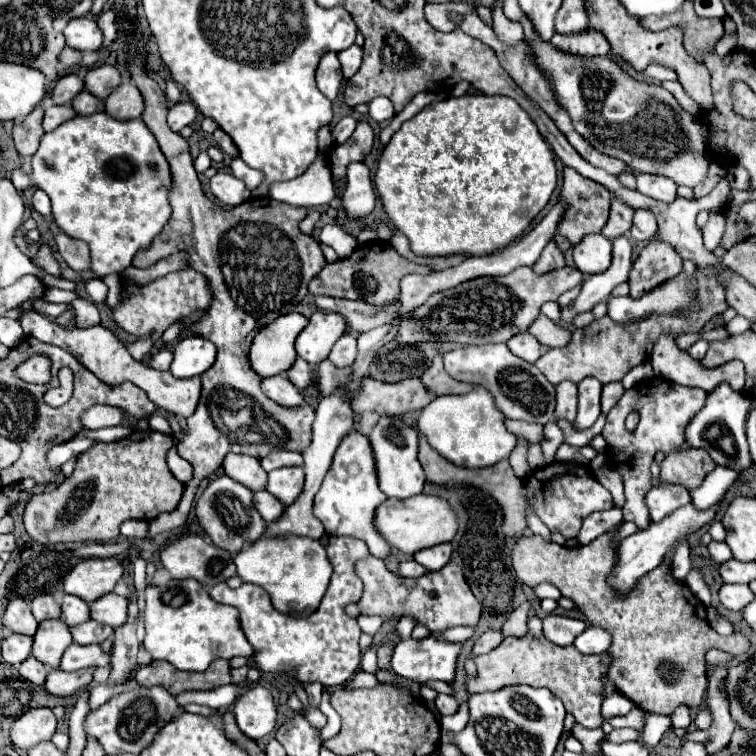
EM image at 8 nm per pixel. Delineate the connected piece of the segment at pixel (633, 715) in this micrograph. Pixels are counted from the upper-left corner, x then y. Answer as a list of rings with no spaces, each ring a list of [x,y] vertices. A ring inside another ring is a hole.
[[[634,708],[634,710],[628,712],[626,716],[612,718],[610,724],[612,724],[614,728],[634,728],[634,730],[638,730],[638,728],[642,728],[642,712],[640,712],[638,708]]]

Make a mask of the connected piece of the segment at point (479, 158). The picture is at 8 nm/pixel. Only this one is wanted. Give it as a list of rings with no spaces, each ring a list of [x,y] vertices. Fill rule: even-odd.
[[[464,94],[464,96],[452,96],[442,102],[432,102],[424,106],[414,118],[406,120],[400,130],[392,136],[388,146],[384,148],[380,160],[378,160],[378,170],[374,178],[374,186],[378,192],[378,198],[382,200],[384,212],[390,220],[390,224],[408,236],[410,250],[418,256],[450,256],[450,254],[470,254],[470,256],[484,256],[496,250],[506,248],[512,244],[516,238],[520,238],[530,222],[536,218],[536,214],[546,206],[550,200],[552,190],[556,188],[556,166],[554,166],[554,154],[540,136],[536,124],[530,120],[530,116],[516,104],[516,100],[508,96],[484,96],[484,94]]]

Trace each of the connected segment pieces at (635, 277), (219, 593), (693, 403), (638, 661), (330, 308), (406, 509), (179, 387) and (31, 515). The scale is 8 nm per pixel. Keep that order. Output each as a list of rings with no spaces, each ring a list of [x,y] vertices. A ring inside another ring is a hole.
[[[648,242],[648,246],[636,258],[630,270],[630,296],[640,298],[656,284],[662,284],[674,278],[682,268],[682,258],[672,244],[666,242]]]
[[[330,536],[328,560],[334,566],[330,586],[320,602],[320,608],[308,618],[294,618],[278,612],[266,590],[256,584],[242,584],[238,588],[228,588],[224,582],[210,588],[210,596],[220,604],[230,604],[238,608],[240,622],[248,642],[254,646],[254,664],[262,672],[286,672],[298,682],[322,682],[324,686],[342,686],[354,676],[360,666],[358,638],[362,634],[358,622],[348,618],[344,606],[358,602],[362,596],[362,580],[354,572],[358,560],[370,556],[366,542],[352,536]]]
[[[654,376],[650,380],[644,380],[630,390],[624,392],[624,396],[618,400],[618,404],[610,410],[606,416],[606,426],[602,430],[604,440],[608,442],[608,464],[616,472],[622,474],[624,490],[626,490],[626,504],[624,504],[624,520],[632,518],[638,530],[648,528],[652,522],[648,516],[648,508],[644,504],[644,494],[652,488],[652,474],[650,466],[654,462],[656,452],[674,452],[680,450],[686,444],[686,424],[692,416],[702,410],[702,404],[706,404],[706,392],[702,388],[688,388],[674,384],[670,380],[664,380],[660,376]],[[638,410],[640,422],[634,432],[626,430],[624,420],[626,416]]]
[[[610,530],[608,534],[598,536],[594,542],[588,546],[580,548],[566,548],[554,542],[546,542],[540,536],[522,536],[516,540],[514,550],[512,550],[512,566],[518,574],[518,578],[528,584],[530,588],[548,582],[560,588],[562,596],[572,598],[580,612],[590,620],[592,626],[604,628],[612,636],[612,644],[608,648],[610,656],[610,668],[608,668],[608,678],[616,686],[618,692],[622,692],[626,698],[630,698],[638,708],[644,712],[654,712],[654,714],[672,714],[676,706],[686,704],[690,708],[698,708],[702,704],[702,698],[706,694],[708,682],[706,682],[706,660],[704,654],[710,648],[720,648],[724,652],[732,654],[744,654],[748,650],[748,638],[742,634],[732,634],[732,636],[720,636],[708,626],[706,620],[706,606],[688,590],[684,582],[676,582],[670,574],[670,568],[666,564],[660,564],[654,568],[654,572],[648,572],[638,580],[634,590],[628,596],[618,596],[610,590],[606,584],[606,574],[616,562],[616,548],[610,546],[610,538],[616,532]]]
[[[316,296],[316,306],[326,312],[342,314],[348,326],[358,334],[368,332],[370,328],[378,328],[382,324],[394,324],[394,320],[398,320],[398,300],[394,300],[394,304],[386,304],[386,308],[374,308],[374,304],[366,304],[360,300],[354,302]]]
[[[418,494],[410,500],[386,500],[374,514],[374,526],[378,534],[402,554],[416,554],[418,550],[450,542],[458,530],[458,520],[446,500],[436,496]]]
[[[24,310],[20,316],[20,324],[24,328],[26,336],[34,336],[42,342],[48,344],[56,344],[60,348],[64,348],[66,352],[74,354],[78,358],[78,362],[82,362],[90,372],[94,372],[102,382],[106,384],[122,384],[126,380],[134,382],[136,386],[140,386],[148,398],[162,408],[168,414],[176,414],[176,416],[192,416],[194,408],[198,406],[202,392],[202,382],[200,376],[188,379],[174,378],[170,372],[160,372],[154,368],[148,368],[144,362],[138,362],[130,356],[130,352],[124,348],[124,344],[104,326],[92,326],[92,328],[64,328],[52,320],[48,320],[44,314],[36,312],[36,310]]]
[[[154,430],[134,432],[130,438],[120,442],[98,442],[90,450],[78,456],[76,468],[70,478],[66,478],[56,490],[34,494],[24,510],[26,532],[40,544],[56,542],[112,542],[120,536],[120,524],[124,520],[154,520],[162,512],[172,512],[184,492],[166,464],[166,454],[174,446],[174,438]]]

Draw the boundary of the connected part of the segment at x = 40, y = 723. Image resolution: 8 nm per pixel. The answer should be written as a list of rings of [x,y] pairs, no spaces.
[[[34,708],[22,714],[12,724],[12,742],[22,748],[30,750],[42,740],[50,740],[56,732],[56,716],[50,708]]]

